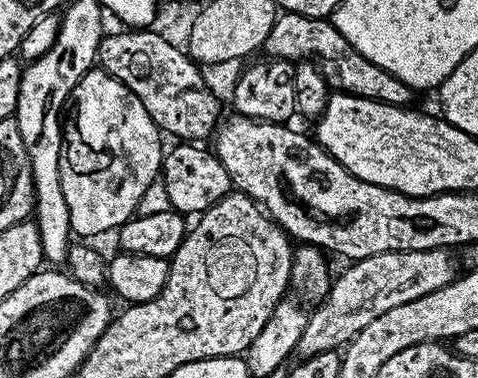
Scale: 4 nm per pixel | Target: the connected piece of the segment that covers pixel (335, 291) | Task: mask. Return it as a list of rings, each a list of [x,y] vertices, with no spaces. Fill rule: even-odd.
[[[433,248],[431,251],[385,252],[353,261],[339,277],[337,275],[333,279],[325,299],[309,313],[295,355],[306,359],[337,351],[385,311],[450,284],[456,276],[451,256],[447,249]]]

